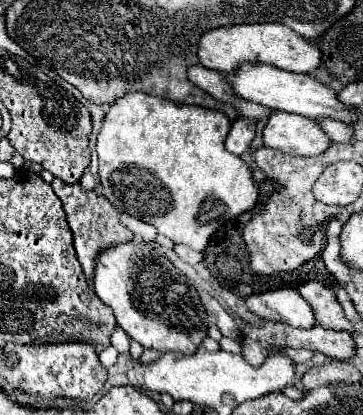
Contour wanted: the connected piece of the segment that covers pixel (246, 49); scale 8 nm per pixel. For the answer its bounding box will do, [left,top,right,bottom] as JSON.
[198,23,320,73]

